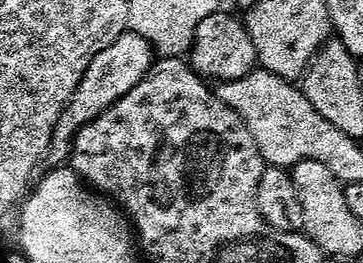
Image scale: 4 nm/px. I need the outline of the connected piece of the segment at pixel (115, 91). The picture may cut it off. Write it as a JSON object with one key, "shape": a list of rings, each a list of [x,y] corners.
{"shape":[[[125,32],[112,43],[100,51],[99,55],[89,64],[84,73],[84,79],[67,103],[65,111],[57,120],[56,130],[52,135],[52,143],[46,151],[44,163],[47,168],[61,168],[70,160],[71,151],[74,149],[74,141],[79,132],[88,123],[94,122],[104,111],[115,105],[128,91],[134,90],[140,82],[150,73],[156,54],[150,45],[150,41],[132,32]]]}

